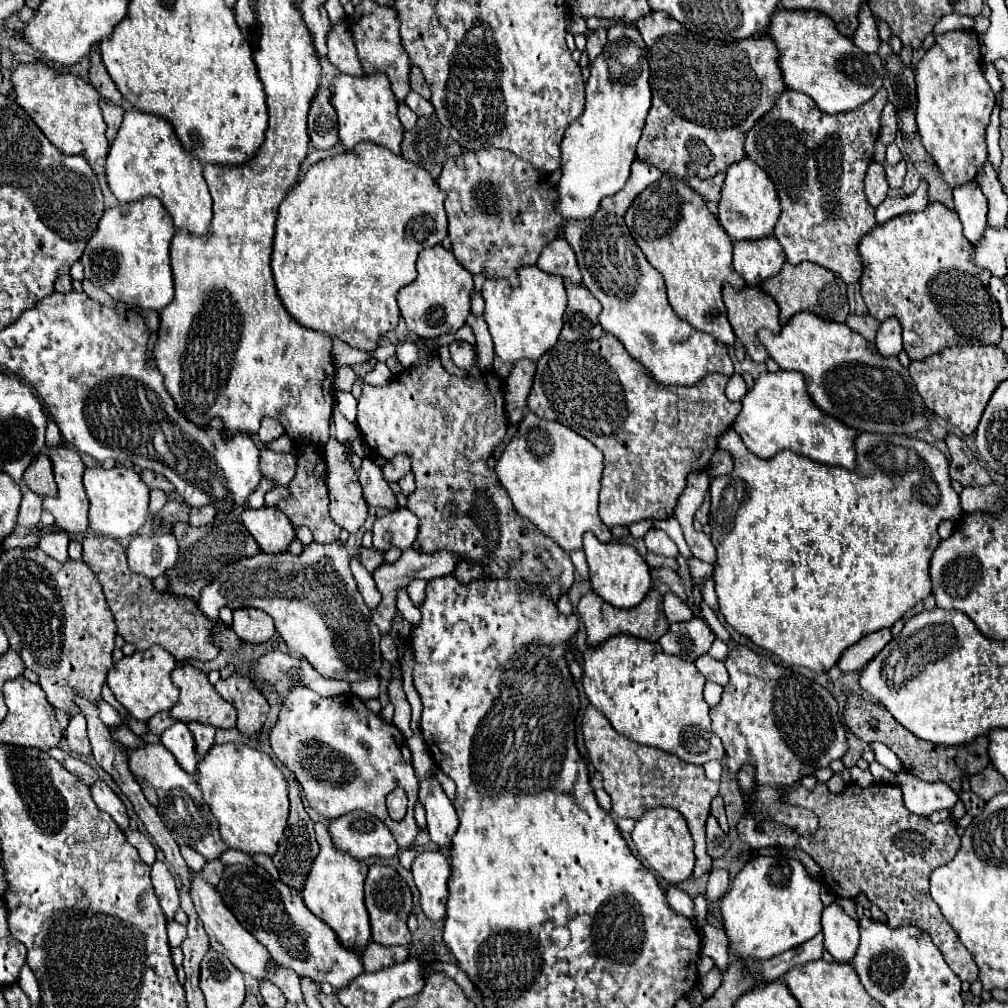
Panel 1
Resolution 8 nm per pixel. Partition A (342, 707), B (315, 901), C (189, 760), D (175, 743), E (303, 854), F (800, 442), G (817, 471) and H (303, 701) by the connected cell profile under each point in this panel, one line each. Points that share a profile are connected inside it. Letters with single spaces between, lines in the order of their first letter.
A H
B
C D
E
F
G

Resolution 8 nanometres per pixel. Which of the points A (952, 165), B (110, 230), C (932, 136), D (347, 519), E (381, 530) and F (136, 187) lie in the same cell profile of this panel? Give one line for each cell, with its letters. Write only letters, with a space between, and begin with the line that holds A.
A C
B
D
E
F

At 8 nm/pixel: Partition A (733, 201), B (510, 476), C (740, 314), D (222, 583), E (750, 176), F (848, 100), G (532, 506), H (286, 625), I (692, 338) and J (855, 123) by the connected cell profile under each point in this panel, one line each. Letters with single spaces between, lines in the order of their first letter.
A E
B G
C
D H
F
I
J

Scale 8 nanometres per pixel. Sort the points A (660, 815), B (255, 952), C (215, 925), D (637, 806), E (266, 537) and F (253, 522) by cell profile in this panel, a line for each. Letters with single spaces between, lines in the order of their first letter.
A
B C
D
E F

